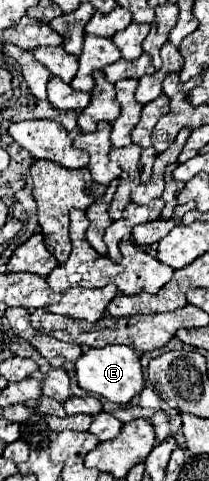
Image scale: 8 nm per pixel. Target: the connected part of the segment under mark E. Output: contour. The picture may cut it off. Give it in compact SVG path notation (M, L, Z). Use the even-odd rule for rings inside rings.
M107 345L103 349L89 349L77 359L77 383L81 389L105 397L113 403L129 403L137 393L141 393L141 363L139 355L127 345Z

